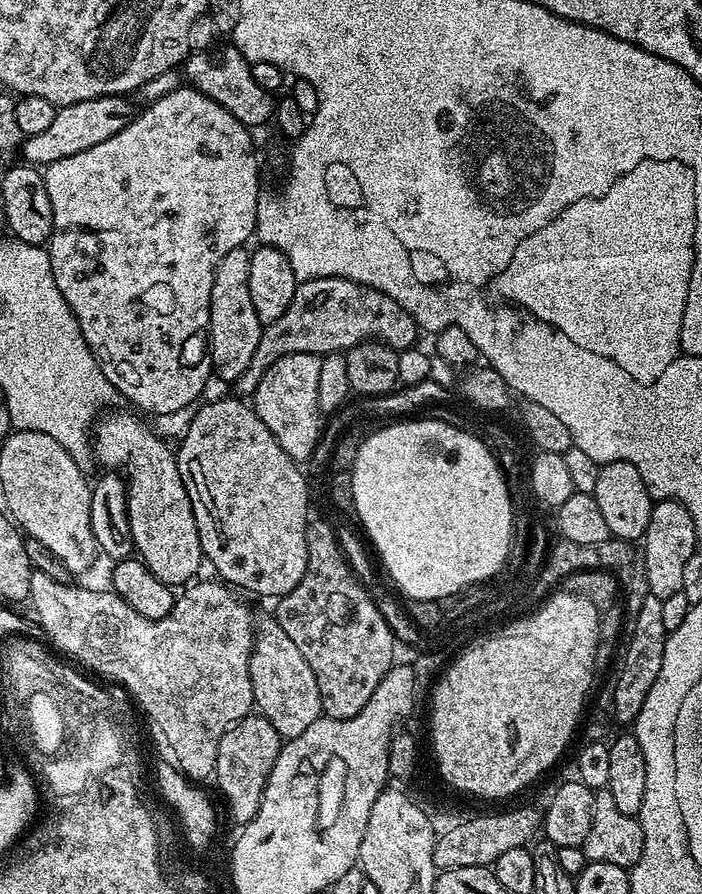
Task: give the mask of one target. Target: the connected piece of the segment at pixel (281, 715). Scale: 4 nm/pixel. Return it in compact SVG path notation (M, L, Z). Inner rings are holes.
M279 623L259 625L254 636L252 656L248 660L250 682L252 683L252 703L259 715L265 716L281 738L291 738L302 734L306 726L321 719L320 691L310 670L310 662L302 658L302 650L294 646L288 634Z

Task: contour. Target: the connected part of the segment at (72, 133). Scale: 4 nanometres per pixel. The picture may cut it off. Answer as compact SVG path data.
M124 94L117 96L99 96L86 102L74 102L57 107L54 122L50 122L42 134L34 134L23 141L23 163L28 166L47 166L58 158L66 158L70 154L78 154L82 150L90 150L90 146L98 146L98 142L106 142L114 134L118 134L127 126L134 115L129 97Z

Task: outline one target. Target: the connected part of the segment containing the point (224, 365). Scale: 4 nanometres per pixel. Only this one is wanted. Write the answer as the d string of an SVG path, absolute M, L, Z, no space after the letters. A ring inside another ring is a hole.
M247 247L235 248L218 262L210 290L208 350L217 377L235 382L243 374L246 366L250 366L250 358L254 358L254 350L258 350L261 327L254 302L250 302L250 252Z

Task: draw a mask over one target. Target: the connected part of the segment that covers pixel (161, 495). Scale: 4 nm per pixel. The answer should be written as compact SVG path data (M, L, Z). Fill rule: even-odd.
M110 416L106 420L99 421L100 426L94 430L94 454L102 460L113 460L120 464L123 460L128 460L128 464L140 475L140 480L144 483L144 512L148 515L148 529L140 532L134 540L134 552L144 565L161 580L163 584L169 586L184 586L193 579L192 575L200 568L200 560L205 559L204 551L198 538L198 526L194 518L192 503L188 497L188 491L184 485L184 475L180 473L180 466L177 457L140 421L132 416Z

